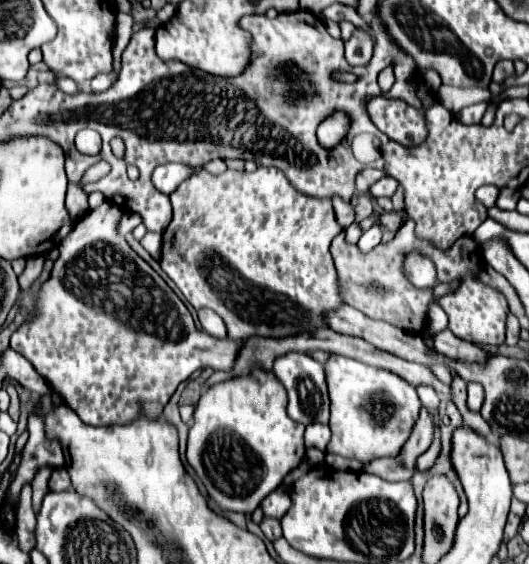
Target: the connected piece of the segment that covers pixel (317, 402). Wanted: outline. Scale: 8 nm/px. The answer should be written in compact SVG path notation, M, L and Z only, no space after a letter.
M286 353L280 355L274 361L272 373L278 377L278 381L284 385L284 389L288 391L288 415L304 425L310 423L322 423L328 425L328 417L330 417L330 397L328 397L328 387L326 387L326 371L324 365L314 361L308 355L300 355L300 353Z

